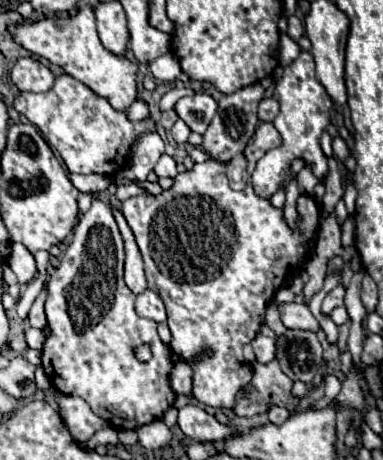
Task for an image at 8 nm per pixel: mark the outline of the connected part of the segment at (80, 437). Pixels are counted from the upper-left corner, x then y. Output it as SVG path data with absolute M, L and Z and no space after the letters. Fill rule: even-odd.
M53 388L47 394L55 402L55 406L61 408L63 422L77 442L89 440L97 430L107 426L107 422L103 422L99 416L93 414L93 410L87 406L85 400L81 400L77 396L67 396L67 394L63 396L61 392L57 392Z

